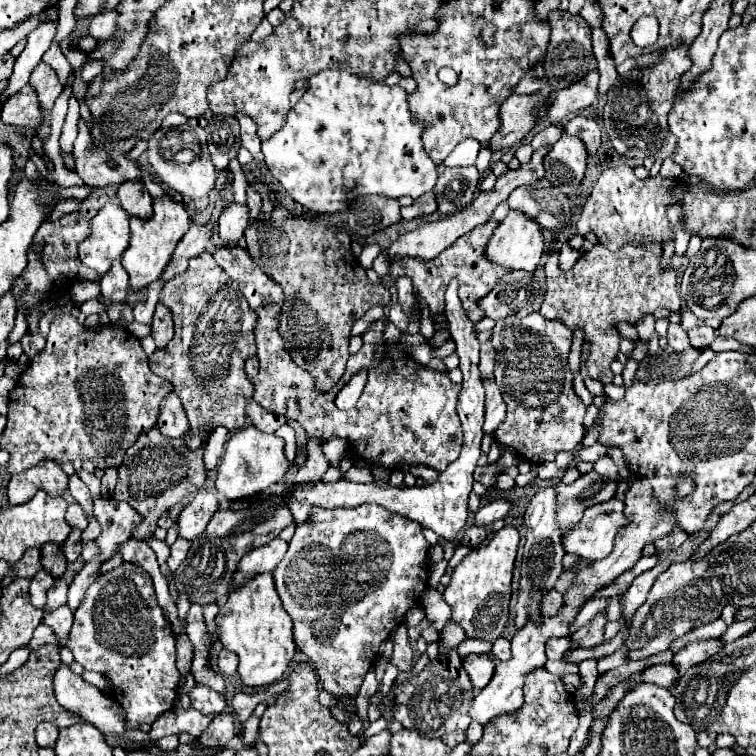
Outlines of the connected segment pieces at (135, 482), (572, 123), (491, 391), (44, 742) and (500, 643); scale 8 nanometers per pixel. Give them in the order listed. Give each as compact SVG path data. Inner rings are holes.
M156 428L148 434L142 434L126 452L122 466L118 468L118 484L114 490L116 500L126 500L132 504L132 508L138 508L138 512L144 516L144 522L140 528L136 528L134 538L138 540L150 540L158 518L170 510L174 504L182 502L188 494L198 490L206 480L206 470L202 464L202 450L200 452L188 452L184 444L178 440L170 440L162 436ZM138 464L148 464L148 474L134 474Z
M574 116L572 120L568 120L564 124L564 132L572 134L572 136L578 136L584 142L584 146L586 146L586 150L588 150L590 156L601 145L601 130L594 119L584 118L584 116Z
M494 382L486 384L486 420L484 420L484 434L494 438L496 428L506 416L506 404L502 400L502 394Z
M40 724L40 728L36 728L36 742L42 748L52 748L56 744L58 738L58 728L54 724Z
M500 636L500 638L494 642L492 652L494 652L500 660L508 660L508 656L510 656L510 642L508 642L504 636Z

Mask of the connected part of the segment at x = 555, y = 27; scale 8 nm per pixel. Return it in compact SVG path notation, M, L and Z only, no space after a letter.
M554 10L552 16L548 16L548 22L550 22L552 34L550 34L550 44L548 44L546 58L544 58L544 70L546 70L548 84L554 90L562 90L562 88L582 80L588 72L594 72L598 68L598 62L592 54L590 26L586 24L586 20L570 14L570 12Z

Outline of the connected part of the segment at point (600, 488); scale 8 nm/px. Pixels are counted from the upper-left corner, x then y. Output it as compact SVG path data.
M590 470L582 474L576 482L572 484L558 484L558 518L560 518L560 528L572 528L578 524L578 518L582 518L582 512L590 504L606 502L614 498L616 492L616 482L612 480L600 480L596 482L596 472Z

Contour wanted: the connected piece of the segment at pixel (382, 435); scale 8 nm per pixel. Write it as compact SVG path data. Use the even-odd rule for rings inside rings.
M240 244L218 246L218 248L214 248L212 256L220 264L220 268L234 282L238 282L240 292L246 296L250 308L256 312L258 320L256 320L254 334L256 334L256 344L258 344L256 354L260 360L260 372L252 378L252 384L254 384L254 400L266 412L294 418L306 430L308 438L318 438L322 444L334 436L346 440L350 446L350 452L356 458L362 458L368 464L368 468L380 466L384 470L400 470L404 464L426 464L438 472L444 472L444 468L448 468L448 464L452 464L452 460L456 460L456 456L460 456L462 428L460 428L460 418L456 412L460 386L452 384L452 380L448 378L446 372L438 372L438 370L430 370L428 366L420 366L408 352L402 350L402 346L386 342L386 338L384 338L384 330L388 326L386 316L370 324L370 328L362 334L362 340L364 340L362 348L348 358L348 370L344 372L344 376L338 380L338 384L334 388L330 388L326 394L322 394L316 390L314 378L310 376L310 372L302 370L294 360L290 360L290 354L284 348L284 340L280 334L280 312L284 312L284 290L280 288L280 284L276 284L268 274L264 274L260 270L260 266L252 260L248 250ZM376 352L382 352L380 360L374 360ZM360 370L368 372L368 382L360 396L360 404L356 404L348 412L342 412L336 408L334 398L344 388L344 384L350 380L350 376Z

